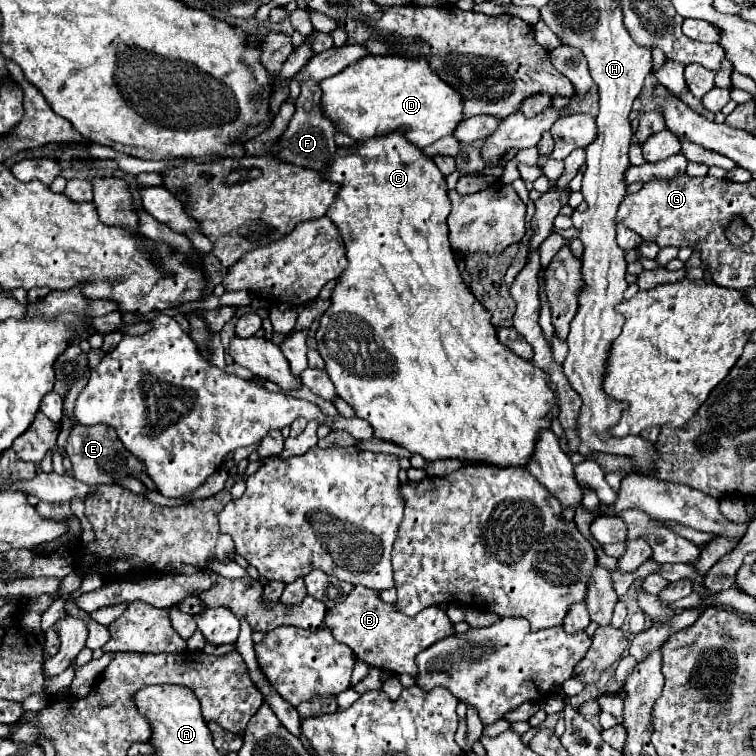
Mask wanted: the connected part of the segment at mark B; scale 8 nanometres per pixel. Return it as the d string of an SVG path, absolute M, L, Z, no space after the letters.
M355 585L343 603L327 611L325 625L333 631L339 643L349 645L357 659L365 661L367 665L395 675L409 673L413 677L417 675L415 657L421 653L421 649L427 649L437 641L455 635L453 623L439 605L423 609L417 617L407 617L393 603L385 603L379 597L379 591L367 589L363 585Z

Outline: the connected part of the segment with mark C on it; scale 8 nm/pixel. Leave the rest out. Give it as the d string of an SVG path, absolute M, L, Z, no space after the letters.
M387 135L387 139L371 139L371 143L357 143L353 147L353 157L341 157L347 151L351 149L339 147L339 151L335 153L335 159L325 171L325 177L341 185L337 203L329 207L327 217L337 225L343 237L349 265L337 279L337 285L331 295L331 307L323 313L319 331L315 335L317 351L321 353L325 361L325 371L329 379L333 381L337 395L353 407L359 419L365 419L371 423L375 437L401 445L409 449L411 453L423 455L429 461L469 459L469 461L497 465L497 467L509 467L509 465L523 467L527 459L531 457L539 431L549 427L551 419L557 417L559 413L557 395L549 383L547 373L537 369L531 361L523 361L521 357L515 357L513 351L509 351L507 347L503 347L503 343L499 343L495 327L491 325L491 313L465 287L459 275L457 263L455 263L453 249L449 245L449 235L447 235L447 215L451 211L451 201L447 197L447 183L445 183L443 173L437 169L433 159L423 155L421 149L411 147L411 143L403 139L403 135Z

